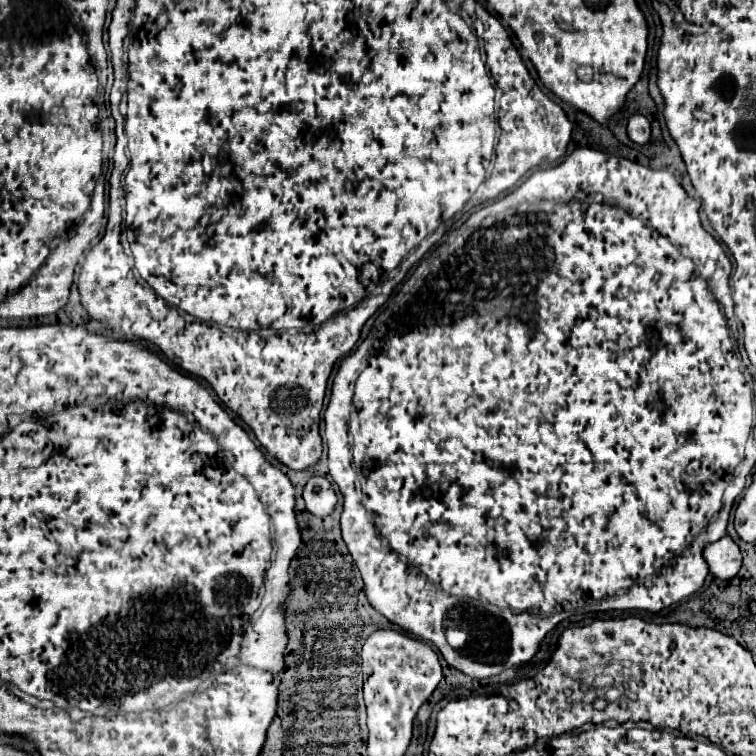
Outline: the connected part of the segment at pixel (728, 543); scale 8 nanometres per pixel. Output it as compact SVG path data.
M728 535L718 539L716 543L708 543L704 547L704 559L708 563L710 575L722 581L732 579L742 567L742 553Z

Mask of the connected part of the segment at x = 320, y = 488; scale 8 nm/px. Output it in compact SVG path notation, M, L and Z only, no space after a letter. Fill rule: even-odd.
M312 477L304 487L304 501L306 511L310 511L316 517L328 517L334 511L336 505L336 493L326 477Z

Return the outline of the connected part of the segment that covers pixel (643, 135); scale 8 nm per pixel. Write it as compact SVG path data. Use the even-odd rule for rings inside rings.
M632 115L628 119L628 137L634 141L634 143L648 143L650 139L650 121L644 117L644 115Z

